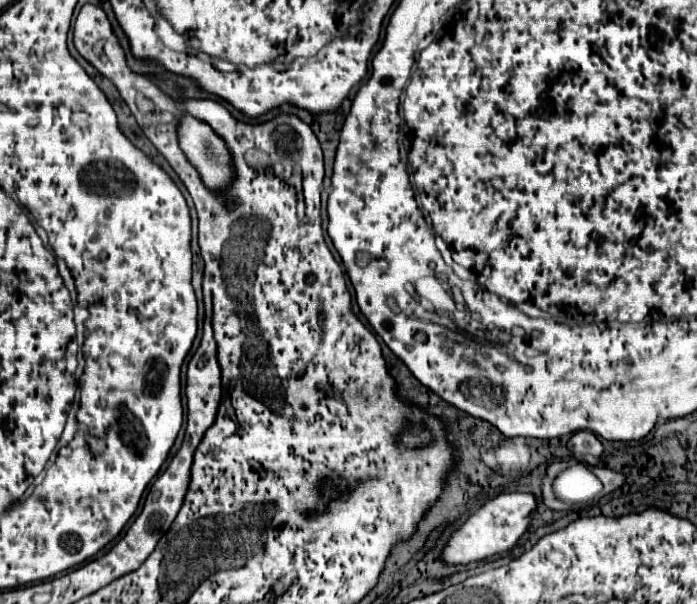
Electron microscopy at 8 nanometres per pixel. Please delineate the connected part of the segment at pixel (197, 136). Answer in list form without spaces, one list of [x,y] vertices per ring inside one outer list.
[[[185,116],[179,126],[179,142],[191,164],[199,170],[207,188],[225,188],[233,178],[229,152],[219,136],[207,124]]]

